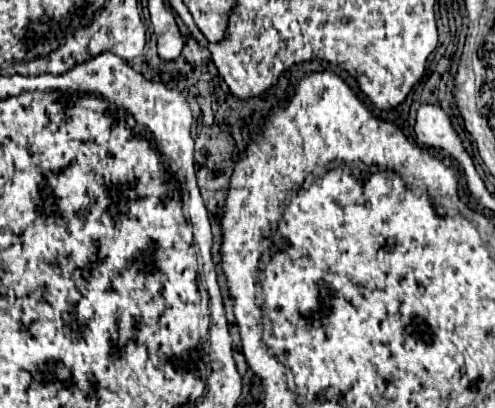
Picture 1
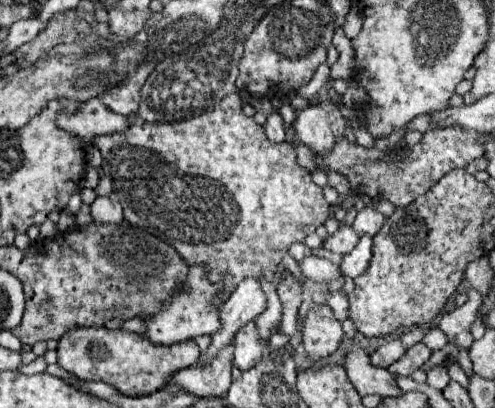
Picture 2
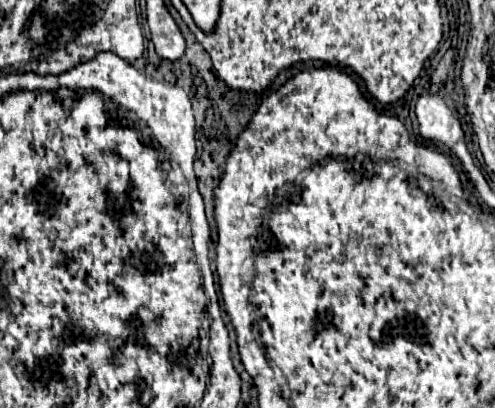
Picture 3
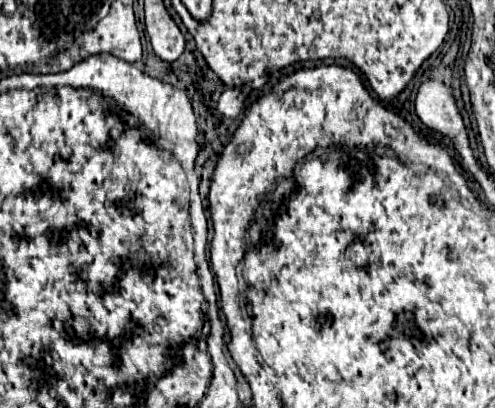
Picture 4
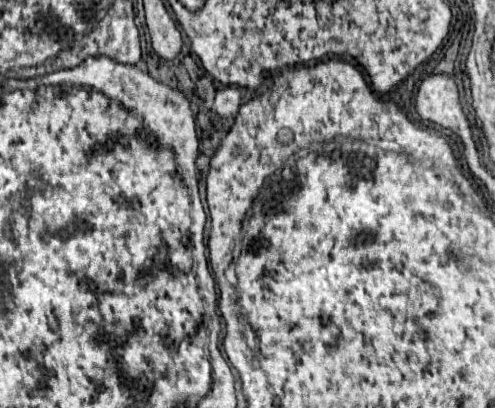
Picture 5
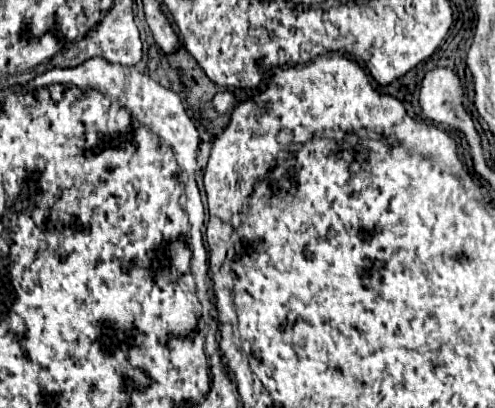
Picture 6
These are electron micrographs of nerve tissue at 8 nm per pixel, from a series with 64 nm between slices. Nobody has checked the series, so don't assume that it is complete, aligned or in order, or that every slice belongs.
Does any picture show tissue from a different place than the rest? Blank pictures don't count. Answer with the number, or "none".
2

